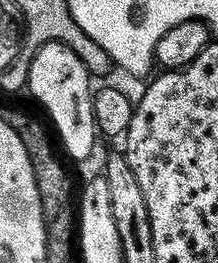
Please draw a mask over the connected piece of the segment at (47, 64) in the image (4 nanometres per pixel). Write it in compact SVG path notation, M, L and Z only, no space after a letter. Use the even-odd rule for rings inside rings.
M51 42L43 46L35 54L35 58L29 67L29 79L27 92L30 92L39 103L45 107L49 115L48 123L53 123L52 131L57 131L56 139L61 139L60 147L65 147L64 155L73 160L85 160L93 152L93 143L99 140L97 123L93 117L93 92L89 88L91 74L85 69L83 63L67 46L59 42Z

